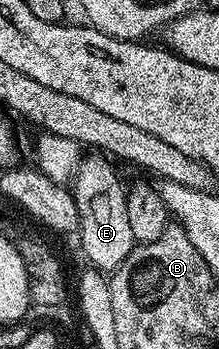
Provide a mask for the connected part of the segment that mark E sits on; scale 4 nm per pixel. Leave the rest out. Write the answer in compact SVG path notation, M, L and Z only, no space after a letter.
M101 155L89 156L86 156L77 166L71 181L71 192L81 220L79 226L81 253L94 269L117 271L128 262L129 252L133 250L135 244L131 235L131 222L127 220L125 202L127 185L126 182L121 182L116 169L118 166L112 160Z

